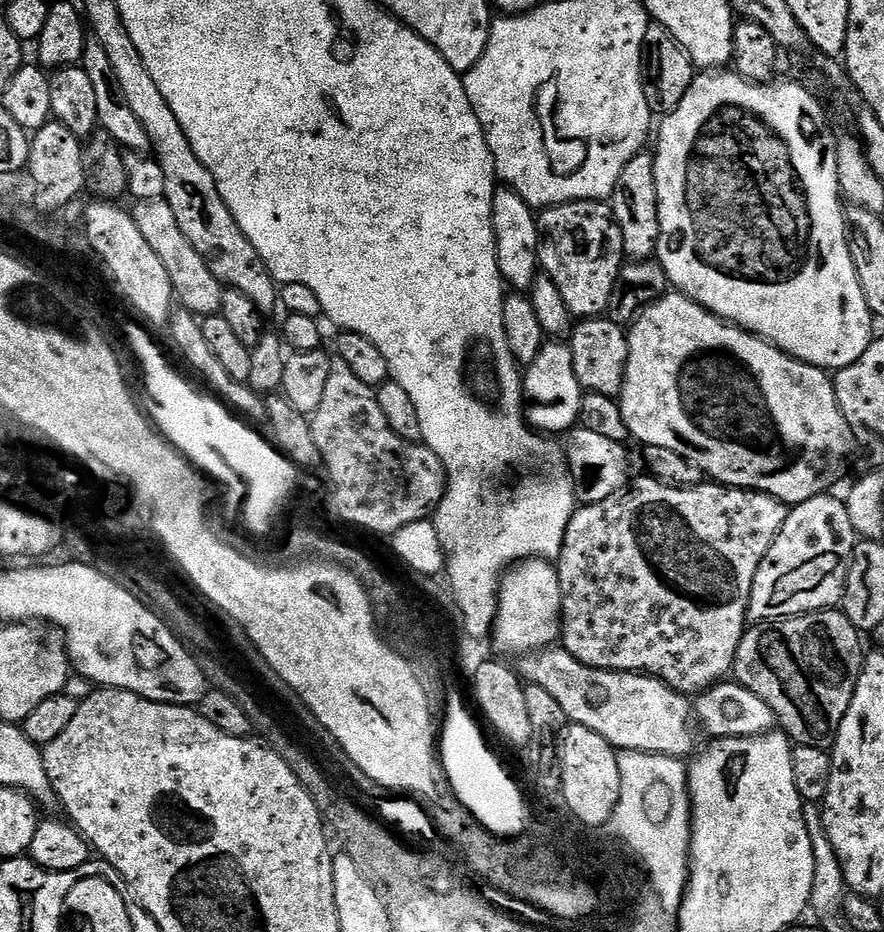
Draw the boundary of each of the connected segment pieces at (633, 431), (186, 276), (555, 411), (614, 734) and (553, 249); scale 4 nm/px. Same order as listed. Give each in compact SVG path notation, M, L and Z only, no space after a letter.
M669 291L660 300L647 305L627 329L628 361L626 374L622 382L622 390L618 397L622 418L633 441L641 440L644 446L662 446L662 450L674 450L674 454L682 454L709 481L723 484L726 488L746 488L749 492L764 492L782 501L783 504L795 506L815 496L823 496L833 491L832 487L848 472L848 459L854 449L854 437L842 410L838 406L836 386L833 377L823 368L812 364L804 364L793 356L783 352L781 348L746 332L743 328L729 324L719 316L708 312L698 302L694 302L683 292Z
M162 198L137 201L133 205L131 213L143 238L149 242L150 248L158 254L158 258L166 267L166 272L170 275L173 295L179 305L197 318L217 315L221 306L223 285L210 274L209 268L202 262L201 256L194 250L194 246L187 241L182 230L178 229L178 222L175 221L174 212L170 209L169 204Z
M545 342L538 350L538 358L530 362L522 372L524 389L524 418L529 428L541 434L567 433L577 427L580 418L580 407L586 395L574 374L572 349L564 342Z
M562 646L545 648L521 660L524 661L518 672L528 684L542 686L542 690L549 692L558 701L558 706L566 710L569 722L586 726L586 730L594 730L594 734L602 734L612 748L620 752L653 752L677 758L693 755L697 736L693 705L689 697L675 692L657 676L586 666Z
M576 200L572 204L556 204L539 213L540 262L543 275L558 286L562 302L574 318L600 318L608 311L621 265L626 257L622 246L622 230L612 219L612 210L599 200Z

